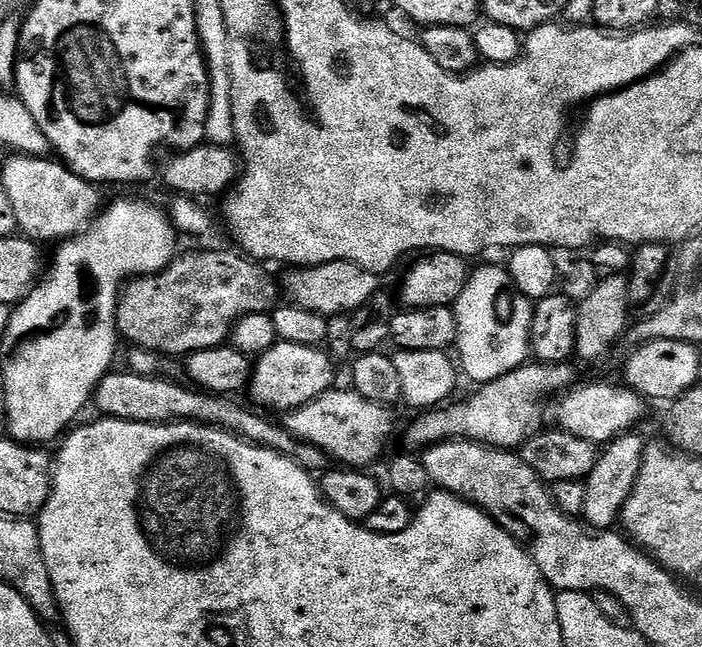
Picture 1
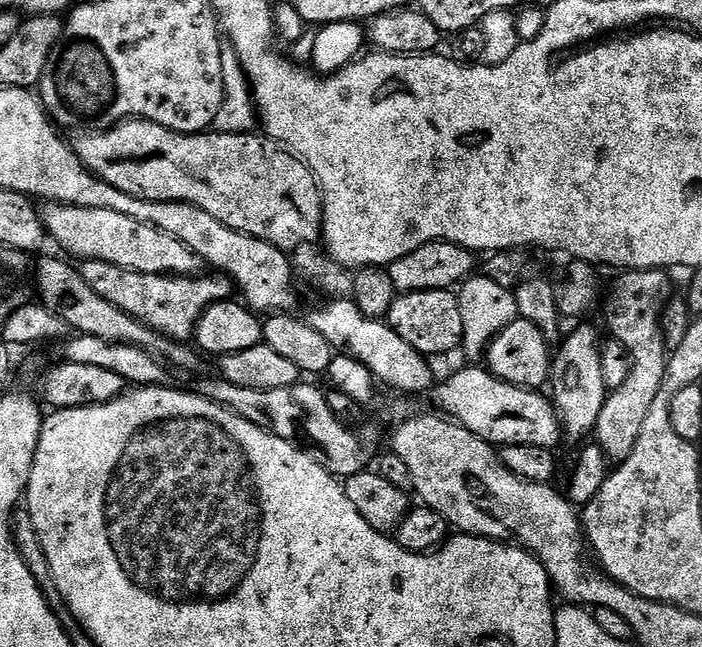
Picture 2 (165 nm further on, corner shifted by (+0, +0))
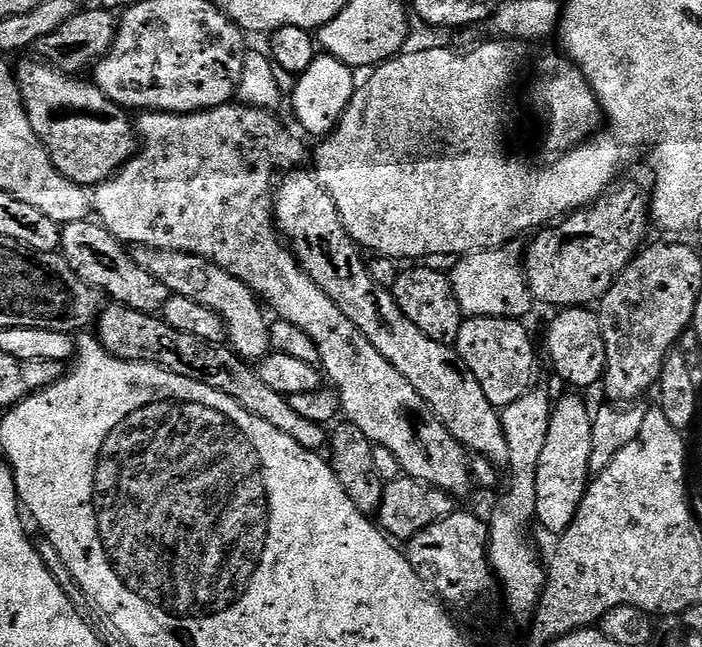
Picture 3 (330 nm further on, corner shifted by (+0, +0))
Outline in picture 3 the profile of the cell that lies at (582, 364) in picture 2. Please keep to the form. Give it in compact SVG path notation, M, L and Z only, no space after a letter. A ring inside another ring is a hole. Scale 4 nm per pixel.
M568 394L555 401L552 417L549 420L549 433L546 446L543 447L542 458L538 461L536 489L535 523L541 524L548 532L561 534L578 514L578 506L582 502L584 492L590 483L590 442L592 441L592 417L584 405L583 395Z

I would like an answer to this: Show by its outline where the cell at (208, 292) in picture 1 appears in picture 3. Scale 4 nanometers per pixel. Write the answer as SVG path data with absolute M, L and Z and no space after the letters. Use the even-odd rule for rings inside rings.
M95 219L63 225L59 251L66 258L70 270L74 270L74 274L78 274L82 282L98 289L109 301L125 304L130 310L160 316L166 302L173 296L170 289L162 286L162 282L158 282L154 274L150 274L150 270L138 266L135 255Z

